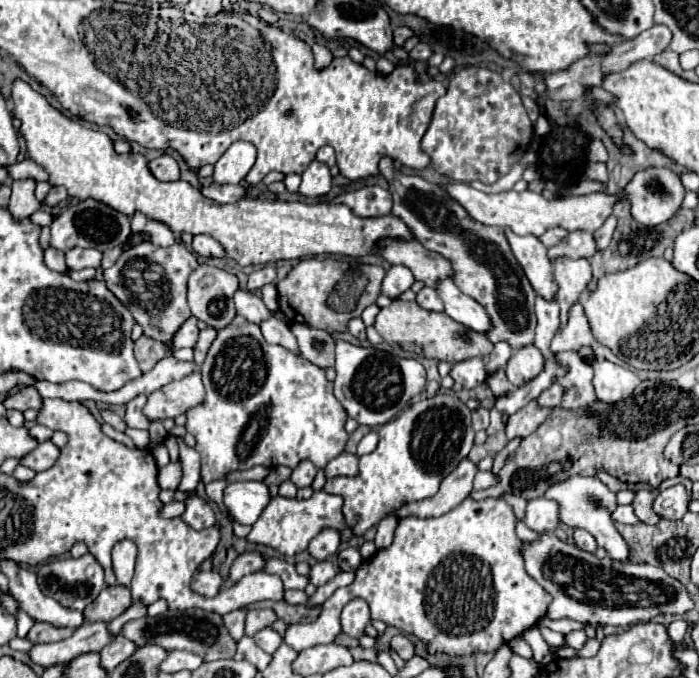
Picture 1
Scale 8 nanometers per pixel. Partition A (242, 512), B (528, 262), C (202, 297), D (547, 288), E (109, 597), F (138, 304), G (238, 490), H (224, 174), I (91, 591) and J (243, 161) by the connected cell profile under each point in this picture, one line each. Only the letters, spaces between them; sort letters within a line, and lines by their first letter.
A G
B D
C
E
F
H J
I

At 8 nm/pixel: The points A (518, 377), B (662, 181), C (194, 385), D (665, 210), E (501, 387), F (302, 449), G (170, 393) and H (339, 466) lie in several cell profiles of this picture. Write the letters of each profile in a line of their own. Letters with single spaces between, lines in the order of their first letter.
A
B D
C G
E
F
H

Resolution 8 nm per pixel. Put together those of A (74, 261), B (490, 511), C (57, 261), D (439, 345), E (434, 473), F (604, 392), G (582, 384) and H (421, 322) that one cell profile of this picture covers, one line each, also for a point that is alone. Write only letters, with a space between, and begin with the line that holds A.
A
B
C
D H
E
F
G

